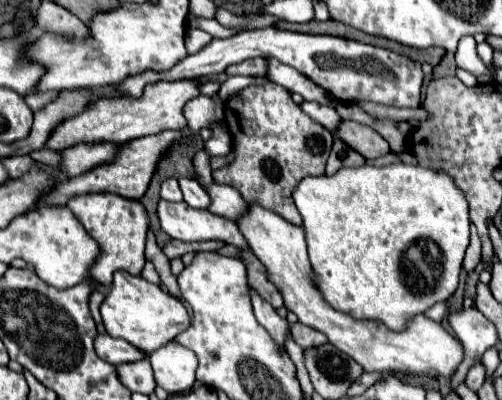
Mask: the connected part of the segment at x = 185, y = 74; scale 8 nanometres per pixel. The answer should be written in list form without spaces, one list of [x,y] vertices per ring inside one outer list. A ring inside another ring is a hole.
[[[276,27],[268,29],[250,29],[242,31],[228,39],[212,39],[206,47],[202,47],[194,55],[186,55],[180,59],[170,71],[142,71],[138,75],[130,75],[118,85],[120,95],[124,97],[140,97],[144,87],[158,81],[178,81],[178,79],[196,79],[196,75],[218,75],[224,73],[228,65],[242,63],[252,57],[276,57],[278,61],[298,69],[302,75],[312,79],[318,87],[322,87],[328,95],[332,95],[340,103],[354,101],[372,101],[386,107],[418,107],[420,105],[420,87],[422,87],[422,69],[420,63],[398,55],[388,49],[380,49],[374,45],[366,45],[360,41],[344,39],[344,37],[328,37],[328,35],[308,35],[294,33]]]

